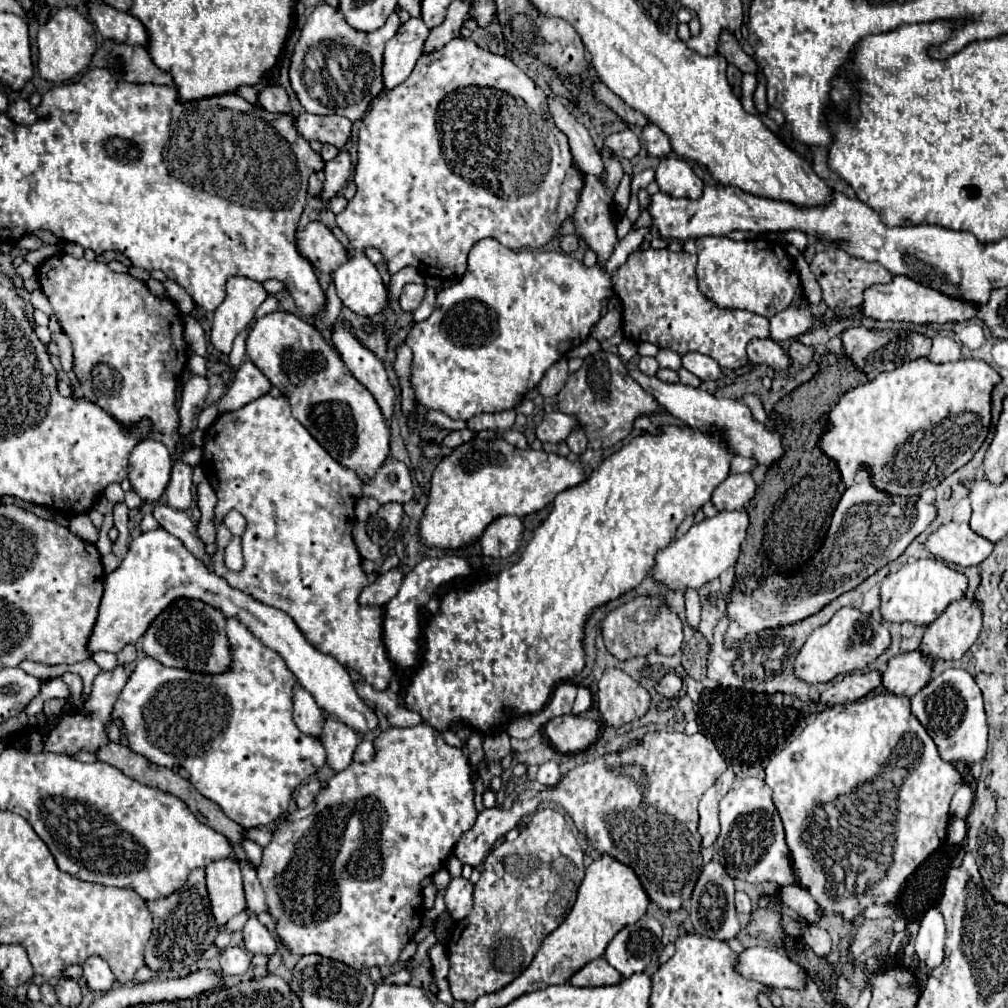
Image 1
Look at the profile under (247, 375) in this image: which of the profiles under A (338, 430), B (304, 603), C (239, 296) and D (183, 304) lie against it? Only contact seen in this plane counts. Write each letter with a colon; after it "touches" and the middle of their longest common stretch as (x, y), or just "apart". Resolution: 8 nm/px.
A: touches (259, 369)
B: touches (244, 404)
C: apart
D: apart

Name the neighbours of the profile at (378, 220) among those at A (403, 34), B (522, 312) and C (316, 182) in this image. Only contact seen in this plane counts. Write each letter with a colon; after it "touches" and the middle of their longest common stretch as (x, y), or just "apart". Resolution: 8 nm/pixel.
A: touches (406, 78)
B: touches (501, 244)
C: apart

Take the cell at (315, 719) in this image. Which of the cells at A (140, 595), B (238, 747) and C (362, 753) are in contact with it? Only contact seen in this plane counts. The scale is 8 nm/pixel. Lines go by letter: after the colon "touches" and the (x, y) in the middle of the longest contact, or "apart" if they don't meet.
A: touches (311, 696)
B: touches (293, 719)
C: apart

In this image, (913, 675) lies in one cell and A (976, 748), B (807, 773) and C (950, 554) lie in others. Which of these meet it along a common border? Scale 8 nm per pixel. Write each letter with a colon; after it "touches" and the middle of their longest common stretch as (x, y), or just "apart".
A: touches (919, 690)
B: touches (897, 695)
C: apart

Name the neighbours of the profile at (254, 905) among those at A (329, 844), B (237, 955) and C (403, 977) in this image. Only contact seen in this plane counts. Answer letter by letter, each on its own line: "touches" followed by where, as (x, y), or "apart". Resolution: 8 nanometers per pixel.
A: touches (263, 889)
B: apart
C: apart

